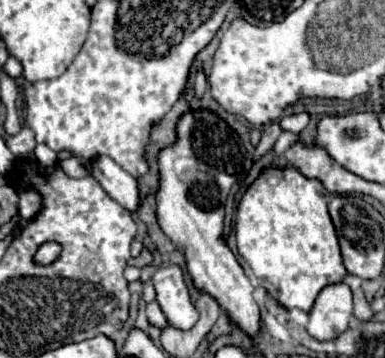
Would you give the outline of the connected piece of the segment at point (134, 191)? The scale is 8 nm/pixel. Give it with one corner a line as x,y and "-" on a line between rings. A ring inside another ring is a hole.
103,155
95,157
91,165
91,175
99,181
103,191
111,195
111,199
115,199
129,211
135,211
139,207
139,187
133,175
129,175
113,159
107,159

